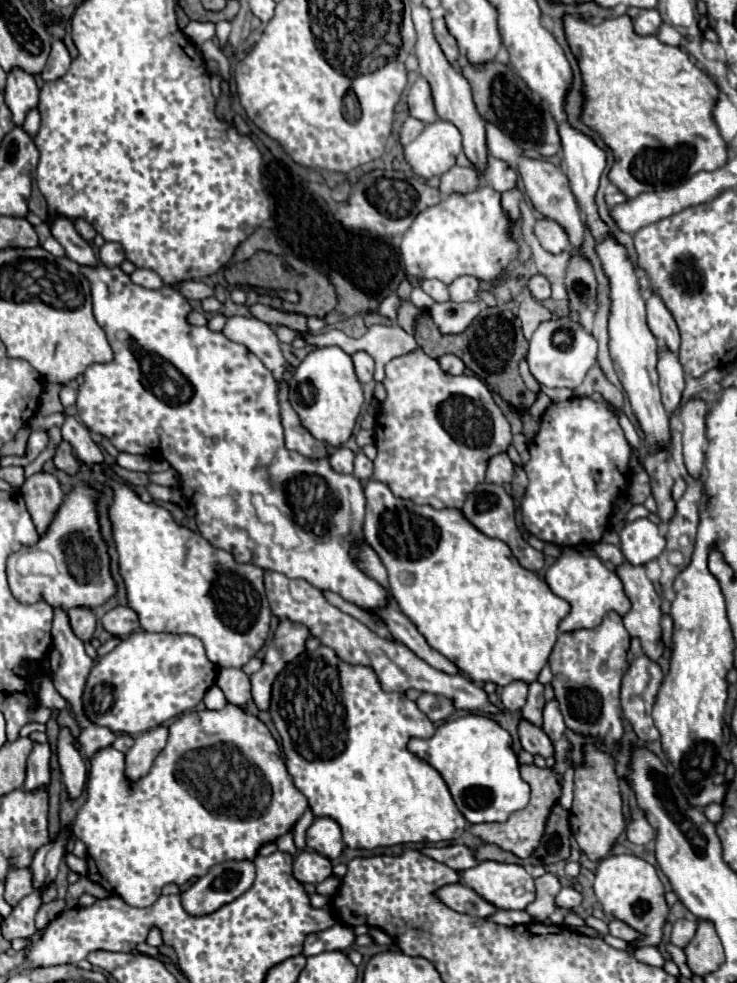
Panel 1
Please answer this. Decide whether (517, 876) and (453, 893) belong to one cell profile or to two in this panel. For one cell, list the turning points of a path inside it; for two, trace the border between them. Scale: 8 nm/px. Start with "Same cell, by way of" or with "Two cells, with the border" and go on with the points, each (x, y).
Two cells, with the border (463, 883), (463, 885), (469, 886), (475, 893), (478, 893), (479, 897), (483, 898), (483, 901), (490, 902), (491, 905), (494, 905), (499, 910)

